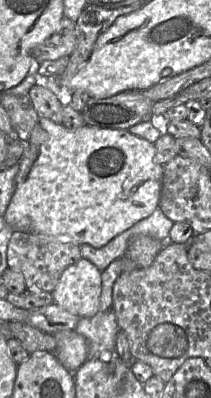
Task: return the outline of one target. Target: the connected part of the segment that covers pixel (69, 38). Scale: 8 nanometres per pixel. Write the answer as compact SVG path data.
M66 18L61 20L61 32L53 34L44 44L33 49L33 59L41 64L45 60L69 57L76 47L76 23Z

